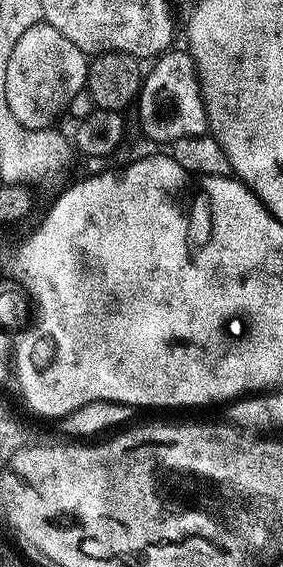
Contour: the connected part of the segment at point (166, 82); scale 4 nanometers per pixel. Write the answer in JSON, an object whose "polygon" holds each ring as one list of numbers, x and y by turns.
{"polygon":[[175,51,162,53,152,63,156,64,148,72,146,69,137,97,139,124,143,127,144,134,163,146,170,146,177,138,202,136,208,131,203,95,199,89,199,73,195,71,195,59,190,51]]}

